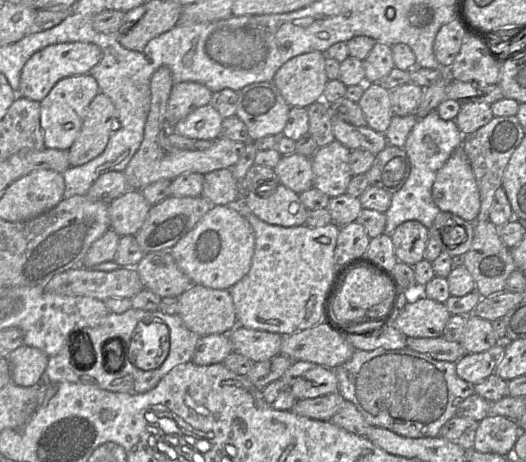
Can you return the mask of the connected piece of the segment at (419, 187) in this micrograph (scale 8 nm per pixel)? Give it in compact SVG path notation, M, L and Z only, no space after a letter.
M436 110L418 119L416 114L393 115L384 133L388 144L404 148L410 162L410 173L404 185L392 194L389 209L385 212L384 234L390 235L397 226L408 220L416 220L428 229L433 225L440 209L432 199L432 186L438 170L446 163L452 153L463 143L463 134L455 120L443 120Z

